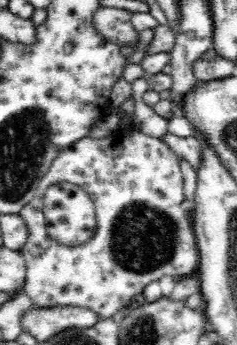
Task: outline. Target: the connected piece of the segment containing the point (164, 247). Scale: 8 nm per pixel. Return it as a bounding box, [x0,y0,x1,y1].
[19,126,199,320]

